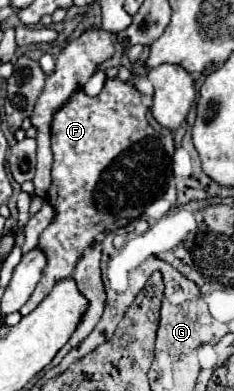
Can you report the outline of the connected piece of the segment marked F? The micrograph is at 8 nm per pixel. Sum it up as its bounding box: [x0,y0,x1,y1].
[20,78,174,316]

